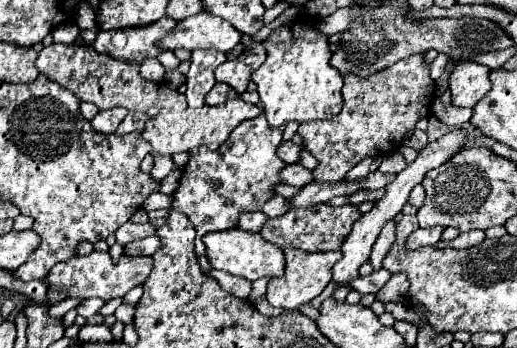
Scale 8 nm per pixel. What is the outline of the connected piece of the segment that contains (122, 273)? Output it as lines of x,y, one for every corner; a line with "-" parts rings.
90,252
88,256
74,256
66,262
58,262
50,274
44,278
44,282
58,292
66,292
68,298
102,298
104,302
112,298
122,298
128,290
142,286
152,270
152,258
150,256
128,256
126,252
114,262
108,252

